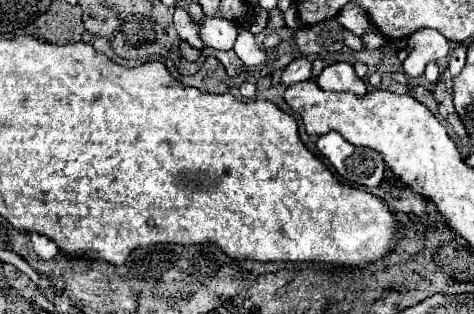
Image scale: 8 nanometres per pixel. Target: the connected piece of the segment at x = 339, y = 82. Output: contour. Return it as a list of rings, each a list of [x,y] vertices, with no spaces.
[[[333,63],[327,65],[319,77],[315,77],[315,83],[323,89],[323,91],[349,91],[355,93],[359,97],[363,97],[367,93],[367,87],[363,83],[363,79],[359,79],[353,71],[353,67],[349,63]]]

